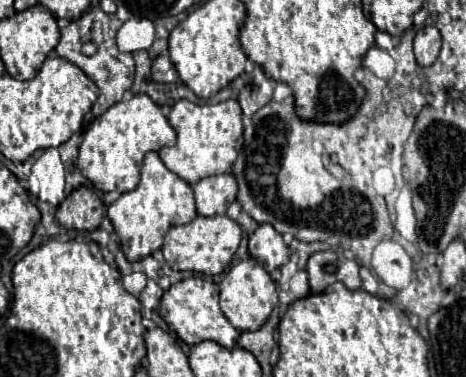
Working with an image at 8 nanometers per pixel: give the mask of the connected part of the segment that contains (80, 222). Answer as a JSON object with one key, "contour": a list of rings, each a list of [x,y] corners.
{"contour":[[[76,188],[56,210],[56,220],[64,228],[94,230],[106,216],[106,206],[92,188]]]}

